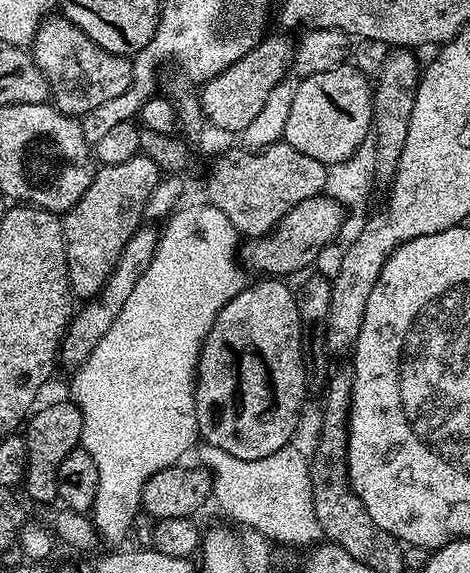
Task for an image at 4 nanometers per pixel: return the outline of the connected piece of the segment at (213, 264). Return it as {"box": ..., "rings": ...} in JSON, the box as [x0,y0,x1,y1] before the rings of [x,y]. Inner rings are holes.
{"box":[71,205,247,545],"rings":[[[185,205],[168,216],[167,222],[164,224],[166,227],[163,227],[161,231],[161,240],[155,249],[155,257],[151,257],[151,265],[147,265],[147,273],[143,273],[143,277],[139,277],[139,281],[135,281],[135,289],[131,289],[131,297],[127,297],[127,305],[123,305],[123,309],[119,309],[119,317],[115,317],[111,329],[107,329],[107,333],[103,333],[103,337],[99,337],[99,341],[87,357],[87,361],[83,361],[81,366],[72,372],[73,392],[71,392],[71,398],[83,413],[83,433],[81,434],[80,446],[84,447],[87,453],[91,453],[91,457],[95,457],[95,466],[99,468],[99,493],[95,493],[91,518],[98,536],[104,542],[106,539],[107,542],[113,543],[109,545],[121,545],[124,544],[121,542],[128,535],[130,538],[135,527],[133,518],[136,517],[137,511],[139,515],[142,510],[141,494],[145,488],[145,483],[155,473],[180,464],[184,460],[181,458],[189,450],[189,454],[194,450],[199,439],[199,432],[193,389],[197,381],[197,362],[201,356],[201,346],[211,329],[211,325],[215,325],[215,317],[219,317],[223,305],[227,305],[227,301],[234,299],[247,285],[247,278],[245,279],[246,268],[239,262],[239,242],[237,243],[239,233],[231,225],[231,221],[227,221],[227,213],[223,213],[219,208],[212,205],[204,206],[188,207],[188,205]]]}

